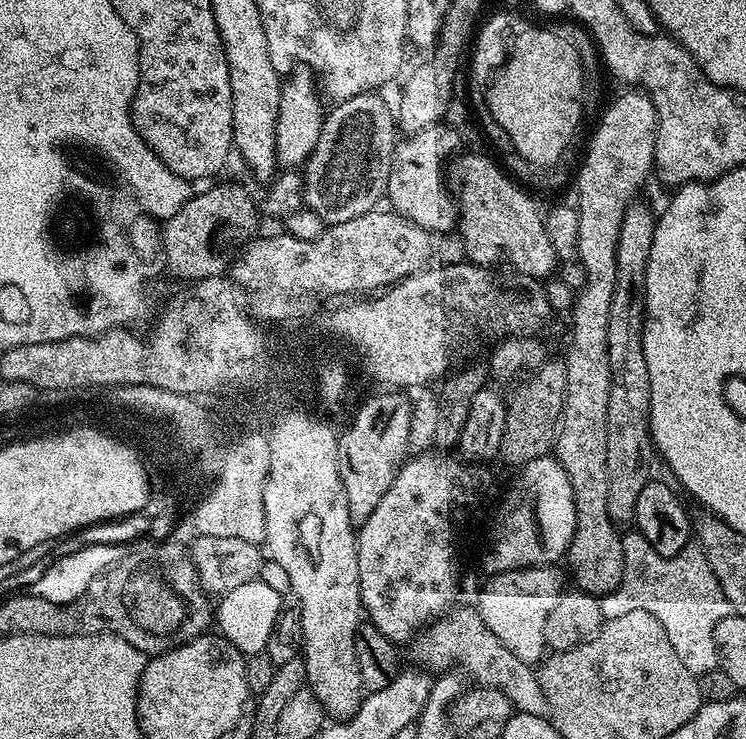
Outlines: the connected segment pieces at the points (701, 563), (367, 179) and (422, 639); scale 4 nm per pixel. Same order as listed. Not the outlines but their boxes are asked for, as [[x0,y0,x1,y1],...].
[[599,531,730,674],[302,92,398,226],[411,607,548,716]]

